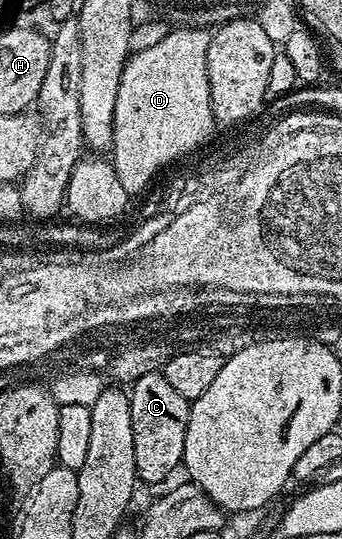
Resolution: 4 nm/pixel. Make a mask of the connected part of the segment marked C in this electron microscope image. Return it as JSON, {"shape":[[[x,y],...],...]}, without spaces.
{"shape":[[[162,371],[145,374],[130,385],[133,414],[133,458],[135,475],[147,484],[159,484],[183,463],[185,430],[189,426],[191,405],[177,394],[163,377]]]}

